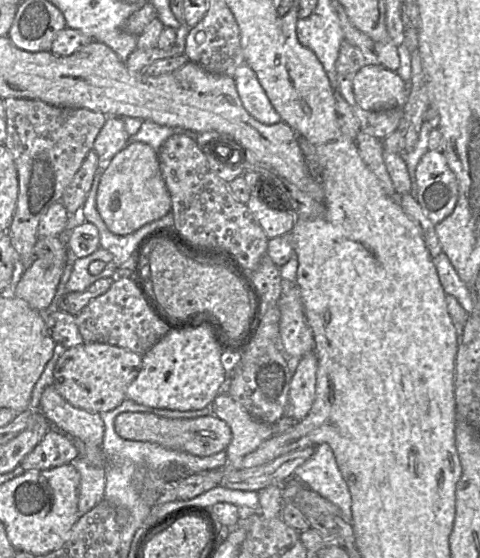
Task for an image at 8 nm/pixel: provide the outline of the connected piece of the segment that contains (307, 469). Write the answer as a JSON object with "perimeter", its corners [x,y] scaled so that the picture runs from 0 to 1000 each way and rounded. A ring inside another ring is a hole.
{"perimeter":[[[665,796],[656,801],[652,815],[613,844],[613,855],[623,858],[650,880],[696,903],[713,918],[713,930],[731,939],[731,887],[719,860],[702,835],[700,823],[690,801]]]}

